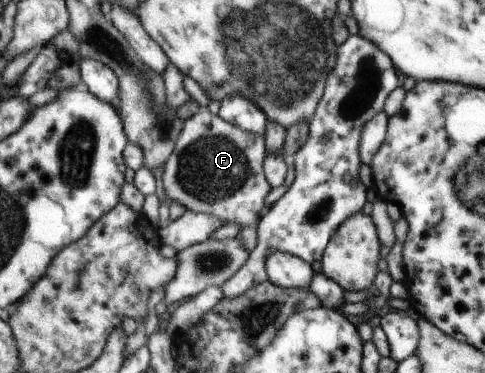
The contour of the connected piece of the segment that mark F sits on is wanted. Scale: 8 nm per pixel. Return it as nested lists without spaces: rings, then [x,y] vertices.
[[[200,107],[199,114],[197,117],[193,117],[185,120],[185,124],[182,130],[182,136],[177,141],[175,152],[171,155],[171,158],[166,162],[165,168],[162,174],[162,182],[164,192],[166,196],[172,201],[175,200],[177,203],[182,204],[187,210],[196,213],[214,214],[219,219],[225,222],[242,224],[244,229],[241,234],[238,235],[243,242],[244,247],[252,253],[252,250],[257,246],[258,243],[258,224],[262,220],[262,216],[267,214],[268,207],[266,206],[266,198],[270,194],[272,189],[267,182],[266,170],[264,169],[264,162],[266,161],[266,137],[262,134],[252,133],[246,131],[243,127],[237,126],[235,123],[229,122],[227,119],[221,117],[219,114],[211,114],[207,107]]]

